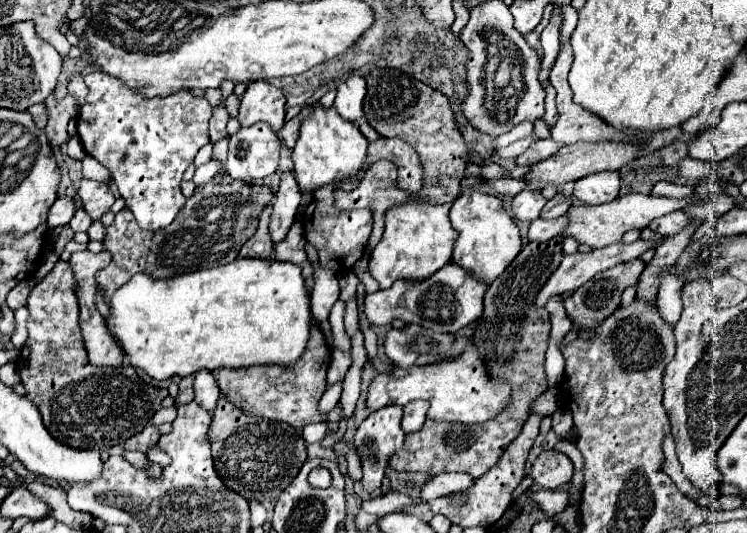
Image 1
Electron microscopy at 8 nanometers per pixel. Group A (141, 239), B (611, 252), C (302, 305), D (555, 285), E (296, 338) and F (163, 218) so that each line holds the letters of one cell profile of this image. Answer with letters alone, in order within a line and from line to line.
A
B D
C E
F

